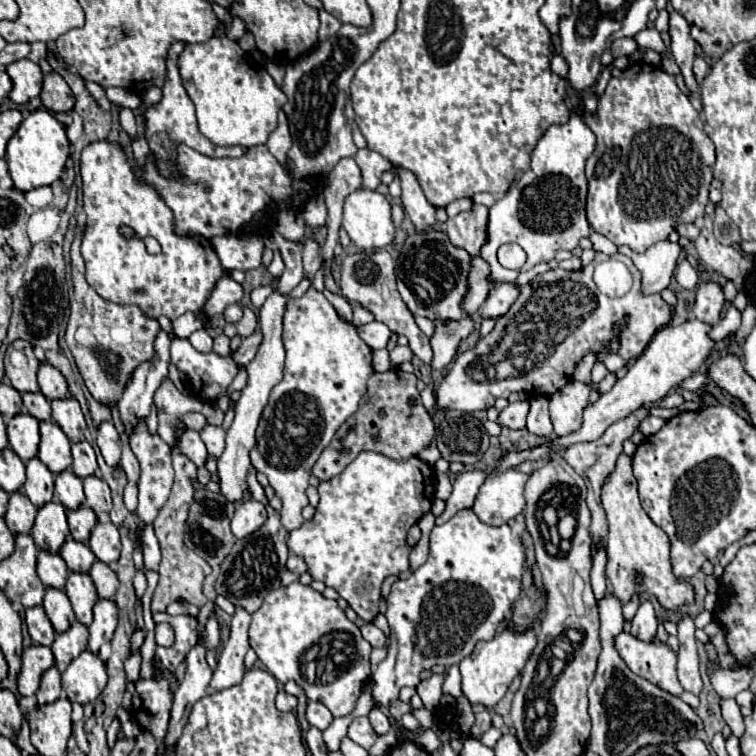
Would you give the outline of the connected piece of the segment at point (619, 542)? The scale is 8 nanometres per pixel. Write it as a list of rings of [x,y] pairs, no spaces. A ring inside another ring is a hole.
[[[622,454],[616,462],[616,470],[608,476],[602,488],[602,504],[608,516],[610,534],[606,540],[606,578],[612,594],[620,602],[628,602],[634,594],[652,594],[666,610],[678,610],[694,602],[694,588],[690,582],[682,582],[674,576],[670,566],[670,540],[650,516],[642,510],[638,498],[638,484],[632,474],[632,460]]]

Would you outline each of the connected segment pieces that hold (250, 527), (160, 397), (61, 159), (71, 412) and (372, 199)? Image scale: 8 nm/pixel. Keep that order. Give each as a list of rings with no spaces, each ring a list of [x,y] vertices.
[[[256,500],[244,502],[236,508],[232,518],[232,534],[236,538],[246,538],[246,534],[254,534],[262,522],[266,522],[266,508]]]
[[[164,378],[160,388],[154,392],[154,406],[158,412],[158,436],[174,446],[178,422],[186,412],[202,412],[204,404],[192,396],[184,396],[170,378]]]
[[[34,110],[16,130],[16,134],[8,142],[6,160],[10,166],[10,176],[14,186],[22,192],[50,186],[54,180],[60,178],[66,160],[70,156],[70,142],[66,136],[64,126],[48,112],[48,110]]]
[[[74,398],[68,400],[54,400],[52,402],[52,420],[62,426],[62,432],[70,438],[70,442],[84,440],[86,420],[80,410],[80,404]]]
[[[356,190],[344,202],[342,228],[364,252],[386,248],[394,240],[388,200],[374,190]]]

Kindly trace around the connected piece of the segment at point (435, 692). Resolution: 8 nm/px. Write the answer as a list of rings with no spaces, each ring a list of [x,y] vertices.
[[[432,674],[428,680],[422,680],[418,686],[416,686],[416,692],[420,694],[424,706],[434,712],[438,706],[440,706],[440,698],[442,698],[442,682],[446,680],[446,674]]]

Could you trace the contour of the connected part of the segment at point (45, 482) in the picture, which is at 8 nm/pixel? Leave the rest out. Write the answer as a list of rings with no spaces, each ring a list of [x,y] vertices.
[[[32,458],[26,464],[26,482],[22,486],[22,494],[36,508],[42,508],[46,502],[52,500],[52,492],[54,492],[54,474],[38,458]]]

